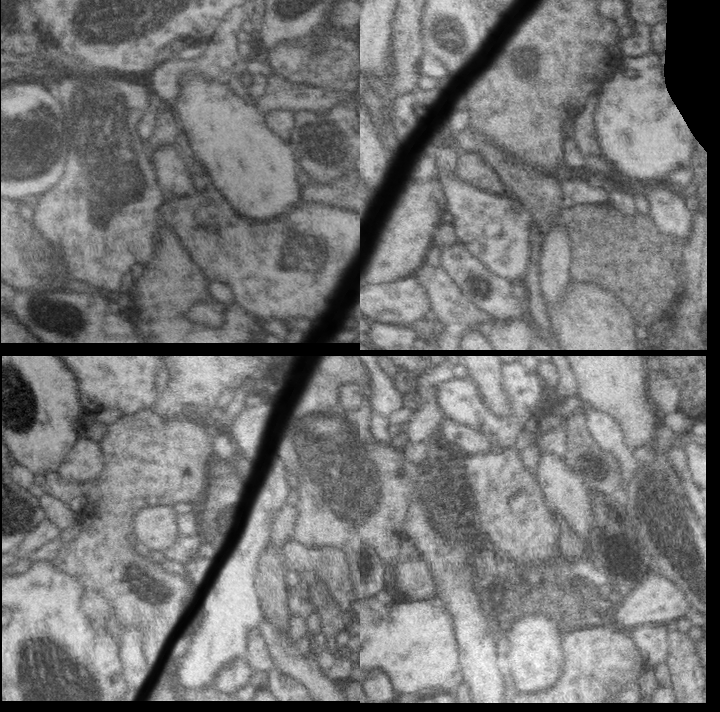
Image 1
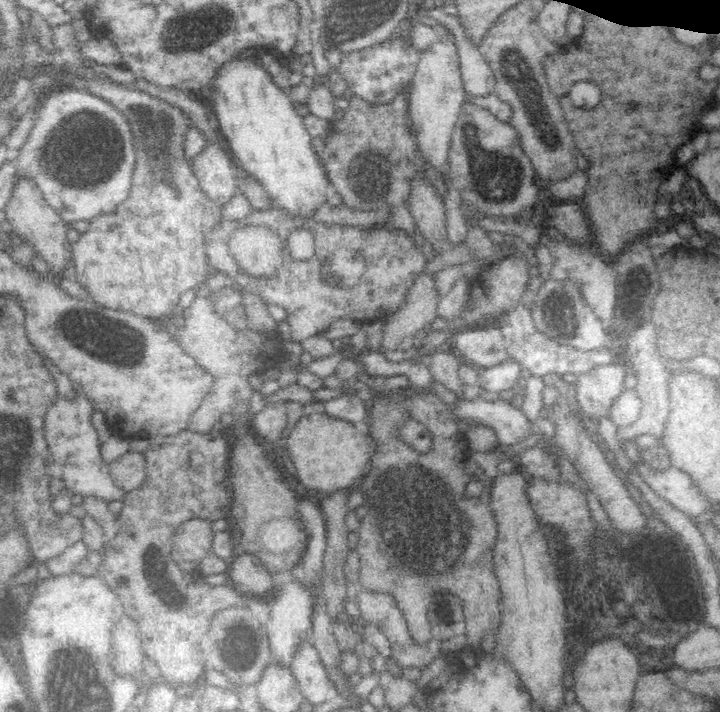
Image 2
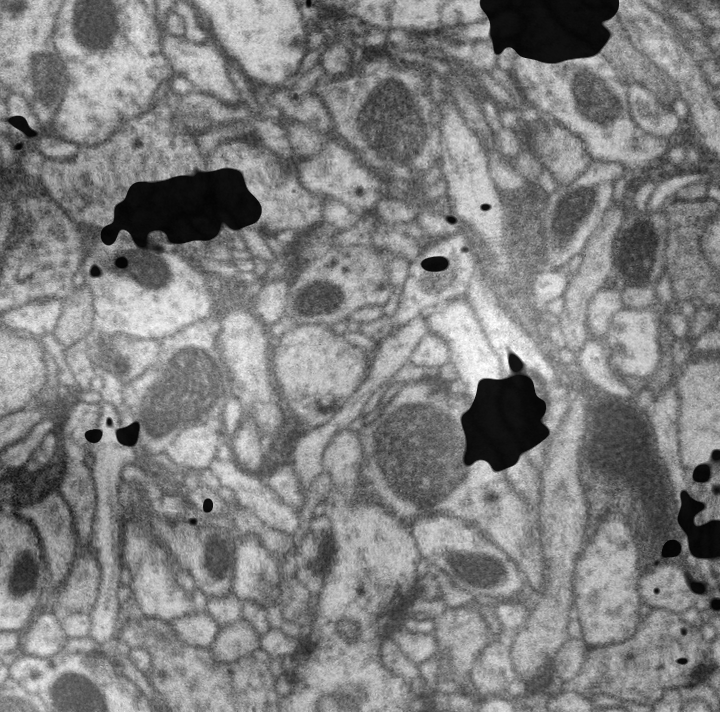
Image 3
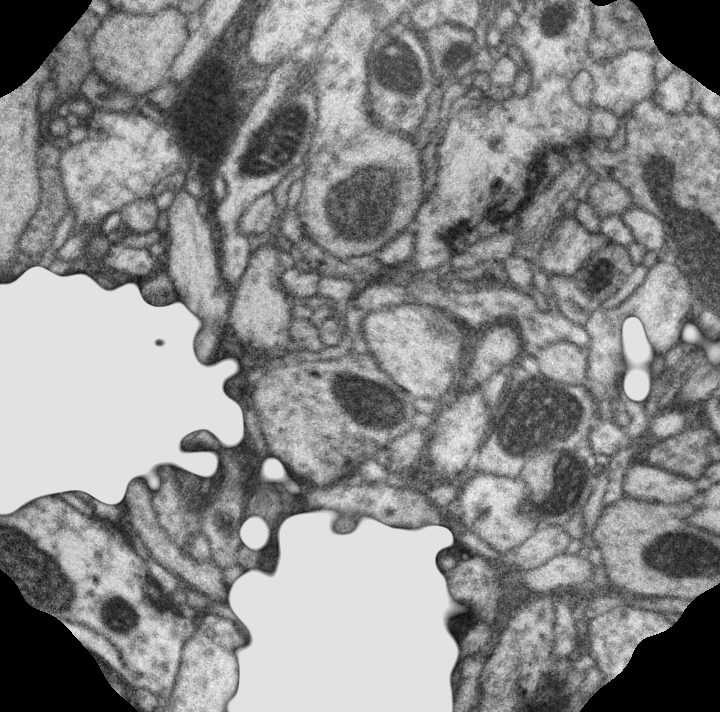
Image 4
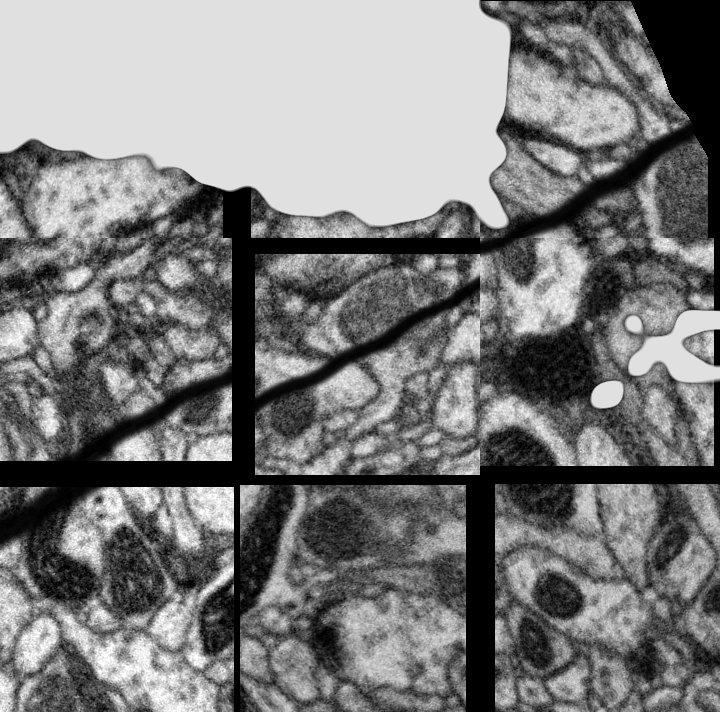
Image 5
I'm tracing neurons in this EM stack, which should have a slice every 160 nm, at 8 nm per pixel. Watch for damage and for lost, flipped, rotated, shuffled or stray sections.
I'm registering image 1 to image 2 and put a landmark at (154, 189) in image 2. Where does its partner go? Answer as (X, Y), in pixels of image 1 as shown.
(97, 171)

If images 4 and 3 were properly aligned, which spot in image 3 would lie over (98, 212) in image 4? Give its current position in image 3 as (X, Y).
(637, 278)

